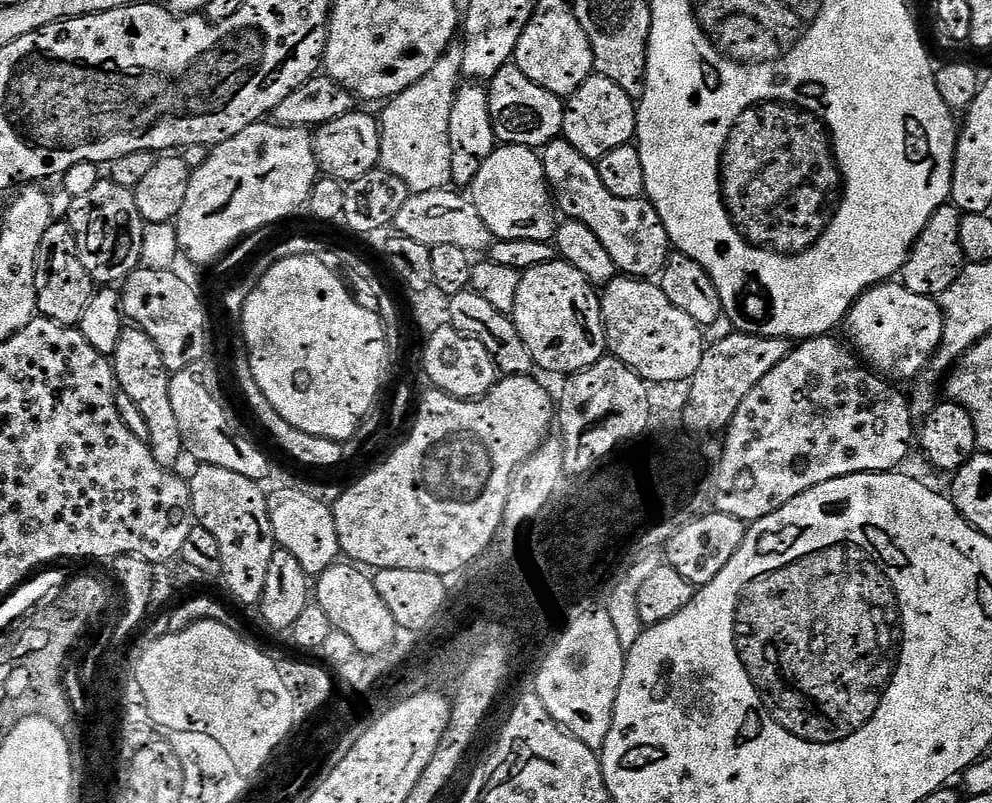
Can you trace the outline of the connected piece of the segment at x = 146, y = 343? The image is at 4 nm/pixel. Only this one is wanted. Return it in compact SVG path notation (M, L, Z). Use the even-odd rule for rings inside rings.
M124 326L121 330L121 337L118 338L117 348L110 355L112 361L112 375L116 381L116 387L119 391L126 394L126 398L130 398L130 402L134 402L134 406L138 406L139 413L146 420L146 430L148 431L148 439L146 441L148 449L152 451L154 458L162 465L163 468L172 470L177 466L180 456L185 455L182 446L182 434L178 434L178 421L174 419L174 410L170 403L170 373L166 365L159 362L153 364L140 364L140 360L144 360L149 355L155 353L156 347L148 334L142 329L135 326Z

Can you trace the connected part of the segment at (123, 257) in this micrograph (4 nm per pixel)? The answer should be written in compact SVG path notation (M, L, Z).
M101 178L90 194L75 197L71 204L66 223L72 227L78 258L82 258L82 266L86 266L92 281L100 286L116 286L141 267L145 223L138 214L138 202L133 189Z

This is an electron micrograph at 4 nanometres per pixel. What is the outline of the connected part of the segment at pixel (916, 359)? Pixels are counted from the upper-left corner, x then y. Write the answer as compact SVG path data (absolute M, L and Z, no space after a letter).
M900 282L875 284L852 304L846 329L855 355L873 372L892 382L910 380L931 365L944 333L944 311L933 297L912 293Z

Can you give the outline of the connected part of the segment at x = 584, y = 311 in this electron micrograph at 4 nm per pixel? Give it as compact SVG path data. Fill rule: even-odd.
M557 258L522 273L518 298L510 315L537 369L571 374L594 366L606 354L597 289L565 260Z

